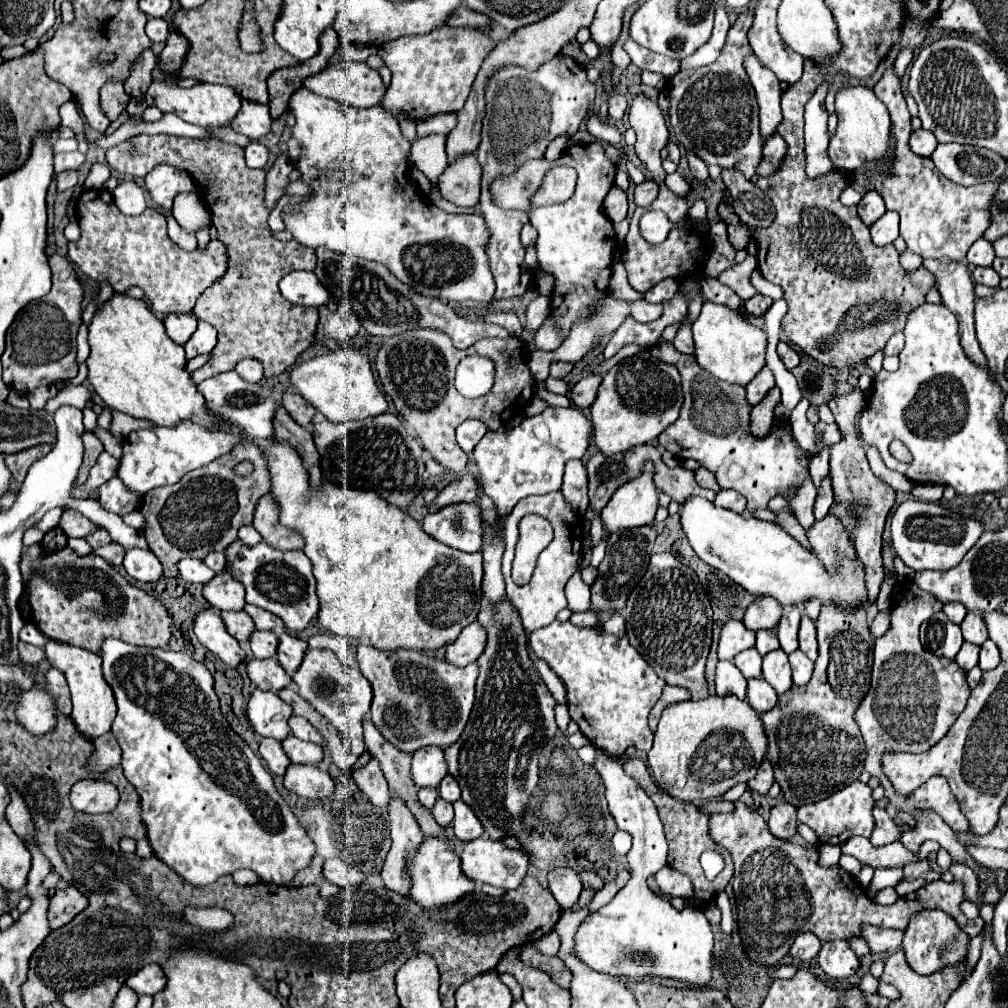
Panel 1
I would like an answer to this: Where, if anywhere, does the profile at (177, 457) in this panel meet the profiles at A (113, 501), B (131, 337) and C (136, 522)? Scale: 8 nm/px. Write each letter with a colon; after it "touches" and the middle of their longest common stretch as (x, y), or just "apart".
A: touches (125, 485)
B: touches (187, 418)
C: apart

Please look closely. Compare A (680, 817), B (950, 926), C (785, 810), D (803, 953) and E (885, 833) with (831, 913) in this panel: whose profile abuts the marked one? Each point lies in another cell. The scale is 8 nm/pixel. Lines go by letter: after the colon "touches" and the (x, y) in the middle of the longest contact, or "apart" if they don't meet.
A: touches (721, 848)
B: touches (942, 911)
C: touches (775, 836)
D: touches (802, 933)
E: apart

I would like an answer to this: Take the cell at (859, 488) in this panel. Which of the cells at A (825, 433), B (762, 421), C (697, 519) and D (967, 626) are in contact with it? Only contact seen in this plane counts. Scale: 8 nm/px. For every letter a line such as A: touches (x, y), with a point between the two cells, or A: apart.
A: touches (841, 434)
B: apart
C: touches (864, 579)
D: apart

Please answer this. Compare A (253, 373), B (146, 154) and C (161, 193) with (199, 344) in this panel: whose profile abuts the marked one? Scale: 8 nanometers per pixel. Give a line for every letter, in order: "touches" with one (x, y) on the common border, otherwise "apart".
A: apart
B: touches (214, 328)
C: apart

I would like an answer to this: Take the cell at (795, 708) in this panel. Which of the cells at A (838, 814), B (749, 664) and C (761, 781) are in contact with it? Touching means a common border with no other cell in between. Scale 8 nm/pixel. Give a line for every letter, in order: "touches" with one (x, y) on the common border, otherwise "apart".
A: touches (827, 796)
B: apart
C: touches (772, 768)

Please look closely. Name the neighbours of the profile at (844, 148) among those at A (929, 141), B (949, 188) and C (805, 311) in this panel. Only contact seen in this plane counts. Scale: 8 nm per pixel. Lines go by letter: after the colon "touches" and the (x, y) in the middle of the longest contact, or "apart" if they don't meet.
A: apart
B: touches (885, 107)
C: touches (842, 171)

